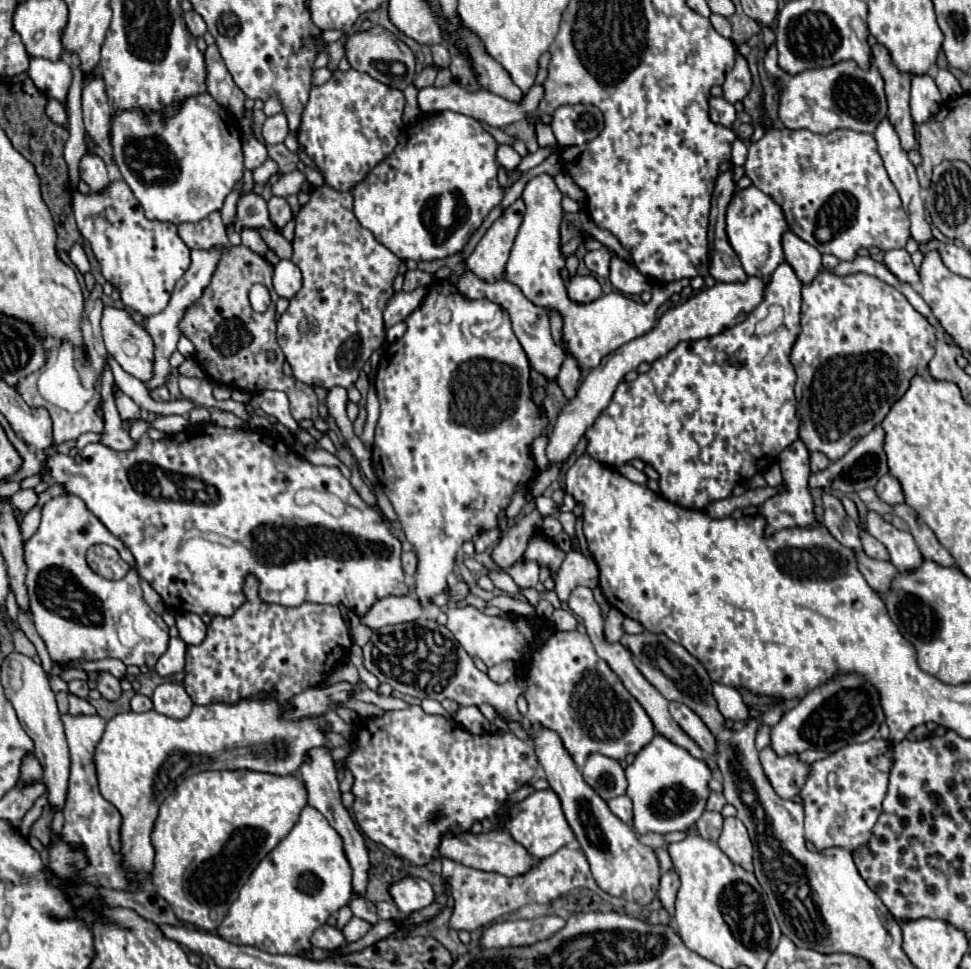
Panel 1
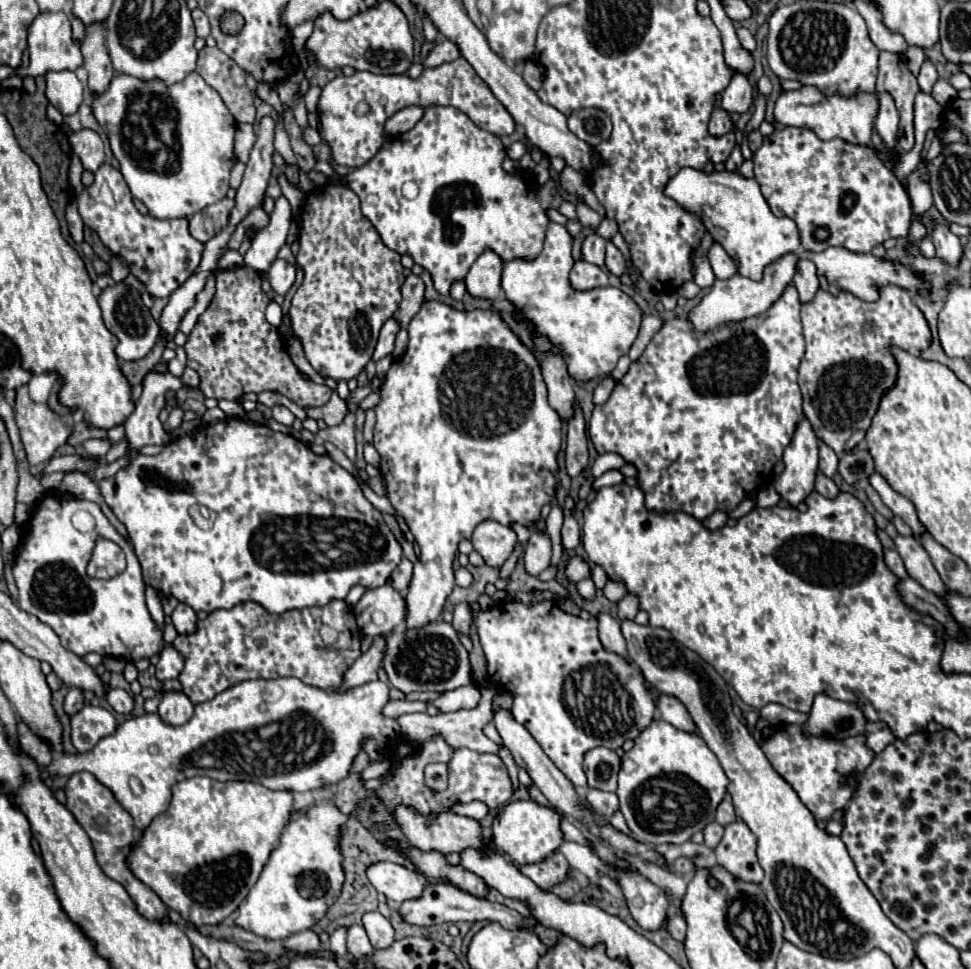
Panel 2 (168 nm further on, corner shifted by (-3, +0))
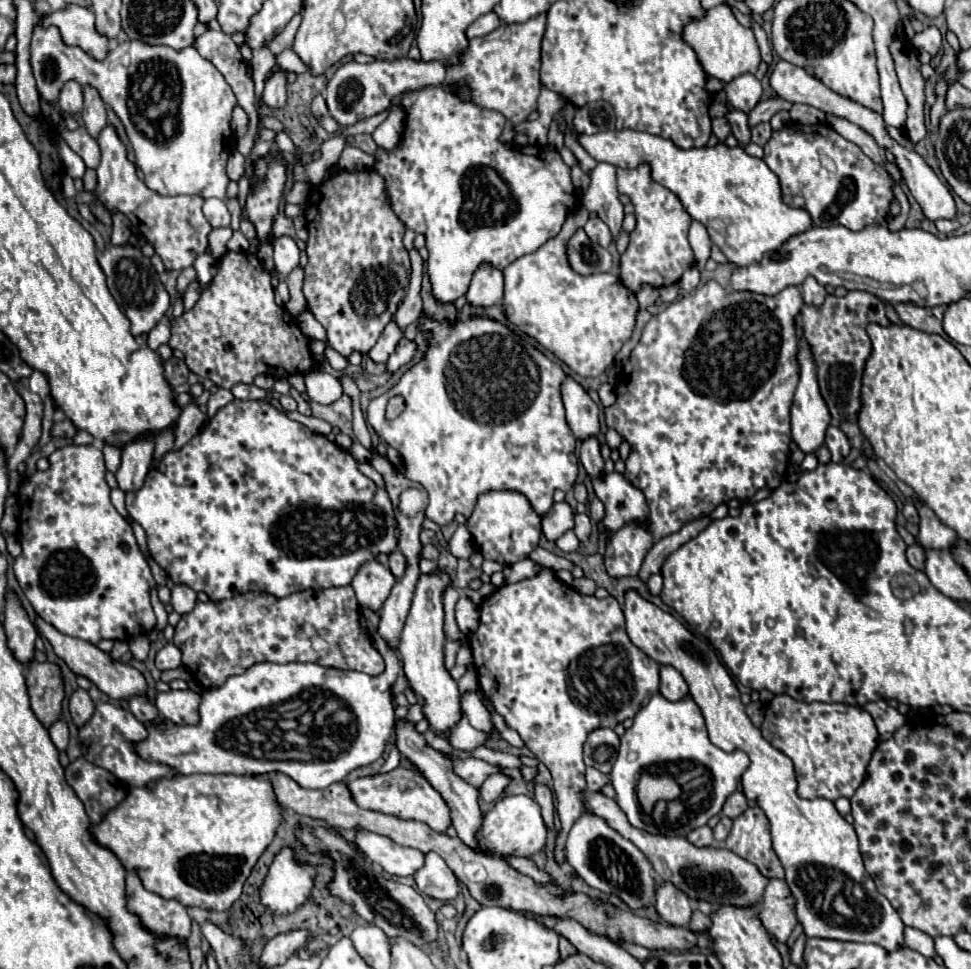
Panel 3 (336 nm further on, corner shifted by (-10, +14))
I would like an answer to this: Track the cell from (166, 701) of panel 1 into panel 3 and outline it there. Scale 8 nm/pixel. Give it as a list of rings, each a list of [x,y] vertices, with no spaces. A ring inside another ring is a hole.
[[[171,690],[167,694],[163,694],[163,692],[157,694],[155,704],[157,704],[159,714],[165,716],[165,720],[173,720],[173,724],[197,724],[197,720],[199,720],[199,712],[197,712],[199,700],[201,700],[199,694],[193,692],[193,690]]]

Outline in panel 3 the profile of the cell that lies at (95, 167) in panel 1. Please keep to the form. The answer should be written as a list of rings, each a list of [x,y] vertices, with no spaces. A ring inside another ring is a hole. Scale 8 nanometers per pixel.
[[[83,86],[83,96],[85,96],[85,108],[81,116],[89,134],[97,138],[103,126],[107,124],[107,106],[93,86]]]

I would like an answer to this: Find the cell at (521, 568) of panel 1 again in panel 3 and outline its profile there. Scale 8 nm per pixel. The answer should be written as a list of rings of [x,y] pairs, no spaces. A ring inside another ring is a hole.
[[[557,502],[553,508],[543,516],[543,534],[547,540],[561,538],[567,530],[573,528],[575,512],[567,502]]]

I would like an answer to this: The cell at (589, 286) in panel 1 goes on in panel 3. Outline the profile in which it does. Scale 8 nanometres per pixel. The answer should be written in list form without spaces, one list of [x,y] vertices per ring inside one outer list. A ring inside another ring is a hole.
[[[579,228],[565,244],[567,248],[567,260],[571,268],[583,276],[589,274],[599,274],[599,272],[611,272],[613,270],[613,260],[607,248],[601,248],[599,244],[593,244],[587,236],[585,230]]]

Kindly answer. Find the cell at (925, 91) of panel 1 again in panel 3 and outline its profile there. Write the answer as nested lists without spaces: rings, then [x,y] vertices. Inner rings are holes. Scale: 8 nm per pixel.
[[[929,26],[923,32],[917,32],[911,42],[913,42],[913,46],[921,46],[931,56],[935,56],[939,52],[939,48],[941,48],[941,40],[943,40],[943,36],[937,30],[937,26]]]

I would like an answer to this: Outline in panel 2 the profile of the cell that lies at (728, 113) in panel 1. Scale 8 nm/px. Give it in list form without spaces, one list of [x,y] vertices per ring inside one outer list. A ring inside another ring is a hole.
[[[716,106],[714,112],[712,112],[712,116],[710,116],[710,124],[708,124],[710,134],[722,136],[722,134],[730,132],[732,126],[734,126],[734,124],[732,124],[732,120],[730,120],[730,114],[728,114],[726,110],[722,110],[722,106]]]

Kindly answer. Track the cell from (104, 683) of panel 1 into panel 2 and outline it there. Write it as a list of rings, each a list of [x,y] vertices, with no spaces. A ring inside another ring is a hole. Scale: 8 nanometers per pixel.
[[[110,688],[106,692],[106,700],[118,714],[130,714],[132,712],[132,706],[134,706],[132,696],[122,688]]]

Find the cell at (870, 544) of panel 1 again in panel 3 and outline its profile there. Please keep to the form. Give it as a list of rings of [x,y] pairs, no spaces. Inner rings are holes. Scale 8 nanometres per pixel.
[[[919,544],[909,546],[909,548],[907,548],[907,560],[909,560],[909,564],[911,564],[913,568],[923,570],[923,568],[925,568],[925,550],[923,550]]]

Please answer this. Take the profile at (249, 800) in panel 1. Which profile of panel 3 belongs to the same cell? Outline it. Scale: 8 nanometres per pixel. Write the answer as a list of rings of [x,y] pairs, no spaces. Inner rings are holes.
[[[177,774],[171,778],[153,780],[153,784],[147,784],[145,788],[129,788],[125,794],[125,800],[121,804],[117,804],[113,810],[109,810],[99,824],[91,824],[89,832],[99,846],[111,850],[117,856],[117,860],[121,862],[121,866],[125,870],[133,870],[141,878],[141,884],[145,890],[155,892],[167,900],[177,900],[183,906],[199,906],[203,910],[227,910],[241,896],[243,882],[247,880],[247,876],[249,876],[251,868],[255,866],[255,862],[259,860],[259,856],[265,852],[265,848],[273,840],[279,822],[281,822],[281,806],[275,800],[273,786],[257,776],[233,776],[233,774],[189,774],[189,776],[183,776],[183,774]]]

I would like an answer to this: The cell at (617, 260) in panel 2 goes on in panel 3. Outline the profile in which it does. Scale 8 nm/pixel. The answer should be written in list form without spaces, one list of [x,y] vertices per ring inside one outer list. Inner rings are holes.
[[[597,162],[597,166],[591,170],[591,184],[583,194],[583,208],[597,212],[599,218],[609,226],[613,238],[617,238],[621,232],[623,222],[623,204],[617,192],[615,170],[617,166],[609,162]]]

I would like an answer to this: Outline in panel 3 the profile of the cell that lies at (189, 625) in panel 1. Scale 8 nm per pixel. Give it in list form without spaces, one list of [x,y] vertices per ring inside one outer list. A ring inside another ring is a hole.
[[[175,584],[171,588],[171,606],[175,608],[175,612],[187,614],[193,610],[195,602],[197,602],[197,594],[193,592],[193,588],[189,588],[185,584]]]

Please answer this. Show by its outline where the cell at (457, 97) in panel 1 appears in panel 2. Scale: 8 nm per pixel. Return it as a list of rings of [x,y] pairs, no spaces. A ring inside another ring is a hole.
[[[408,106],[408,108],[396,112],[396,114],[386,122],[386,132],[390,132],[392,136],[404,134],[406,130],[410,130],[410,126],[414,126],[414,122],[418,122],[418,118],[422,118],[424,112],[426,112],[424,106]]]

